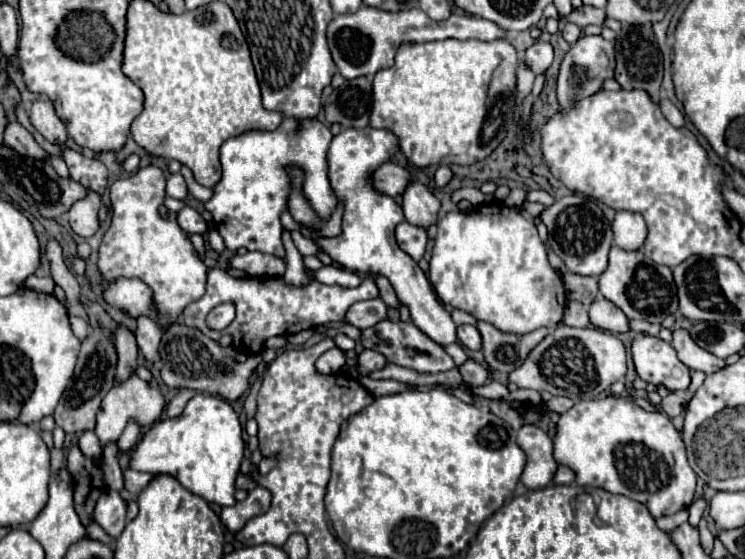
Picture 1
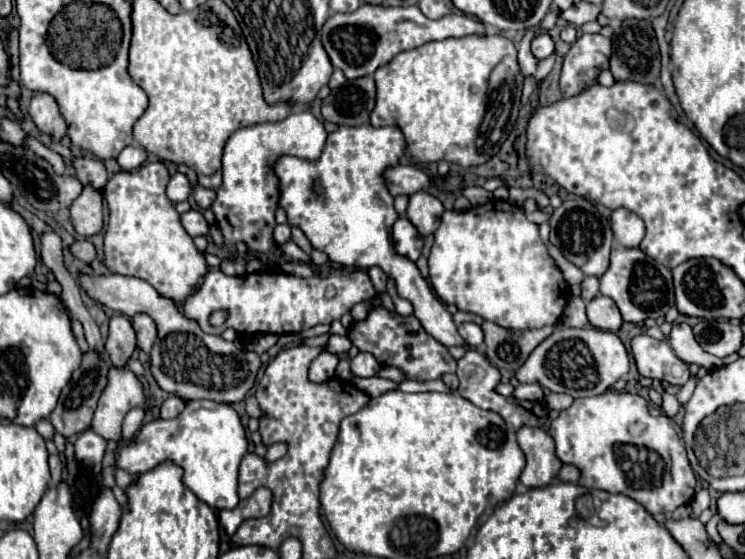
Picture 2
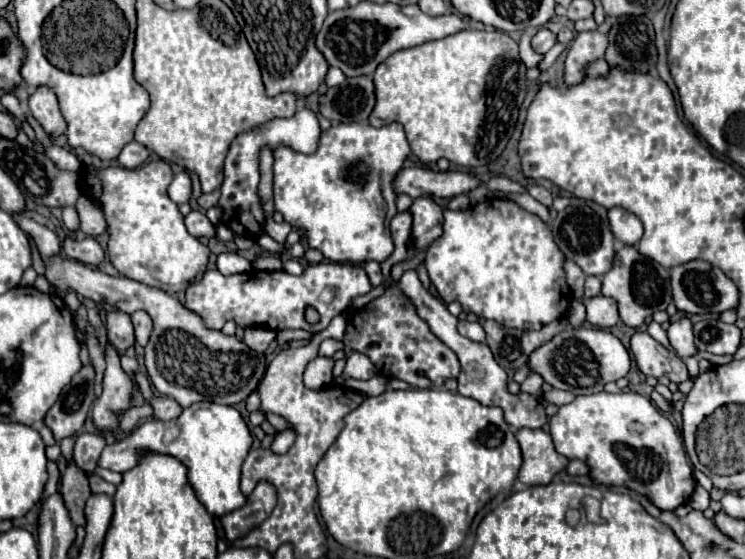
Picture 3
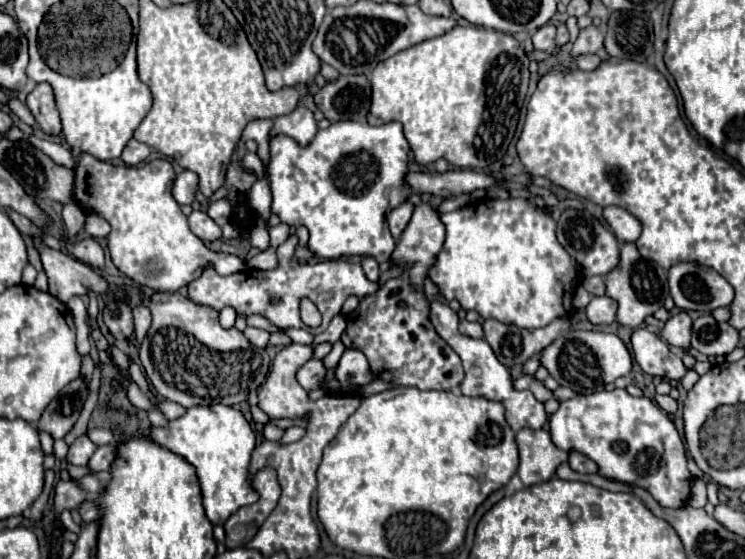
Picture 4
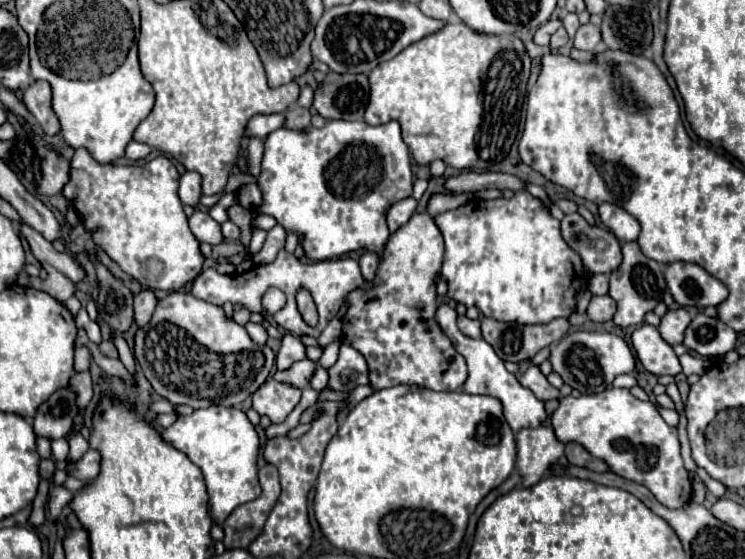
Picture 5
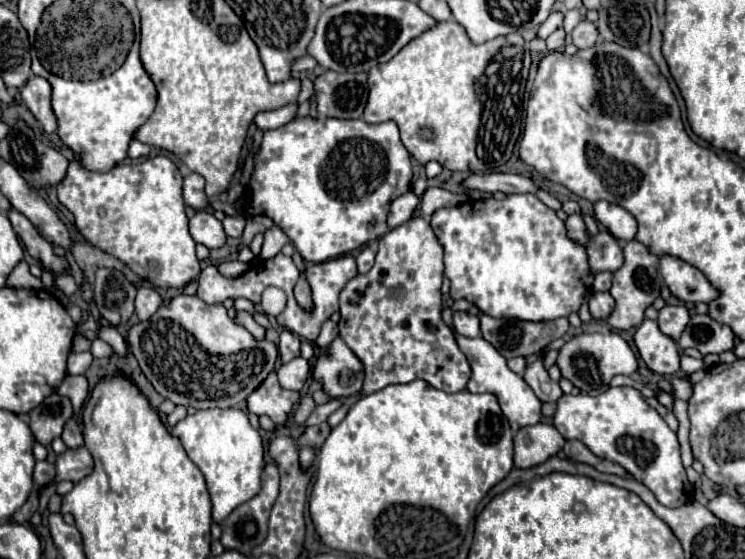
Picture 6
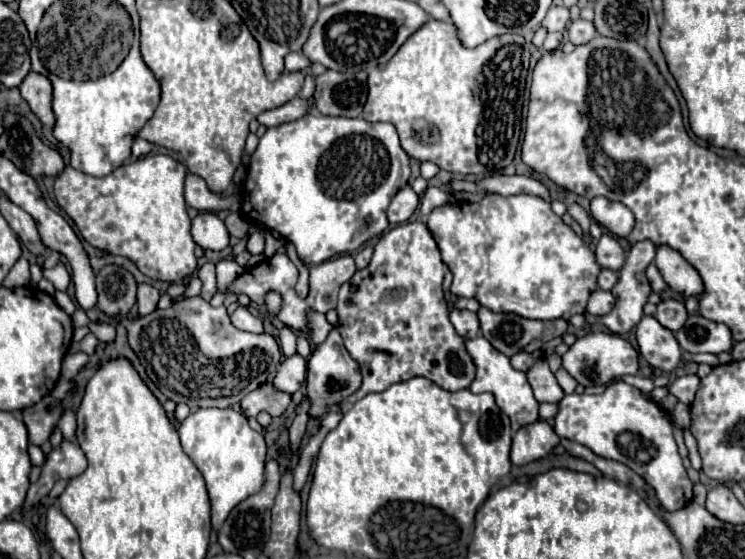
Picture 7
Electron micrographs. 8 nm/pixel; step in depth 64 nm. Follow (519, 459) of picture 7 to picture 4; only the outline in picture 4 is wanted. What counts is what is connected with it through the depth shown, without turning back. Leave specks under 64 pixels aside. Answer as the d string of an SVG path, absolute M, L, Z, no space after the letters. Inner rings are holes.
M524 428L516 434L516 442L520 450L518 476L524 486L548 482L556 468L568 460L568 454L552 444L548 430Z

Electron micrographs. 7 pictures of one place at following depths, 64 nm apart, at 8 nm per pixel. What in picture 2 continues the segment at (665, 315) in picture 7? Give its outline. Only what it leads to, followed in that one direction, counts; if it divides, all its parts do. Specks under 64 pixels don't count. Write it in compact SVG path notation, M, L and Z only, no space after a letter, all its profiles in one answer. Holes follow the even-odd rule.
M674 324L672 326L670 346L672 346L674 354L686 364L696 364L706 370L714 370L714 368L722 366L722 360L718 356L712 356L700 348L700 344L694 340L692 328L688 324Z

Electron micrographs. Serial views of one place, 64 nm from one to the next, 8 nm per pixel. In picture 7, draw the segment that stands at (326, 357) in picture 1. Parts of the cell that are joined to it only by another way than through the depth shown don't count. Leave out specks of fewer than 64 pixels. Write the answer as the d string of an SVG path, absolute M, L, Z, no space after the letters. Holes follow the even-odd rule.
M294 354L290 358L286 358L278 372L276 372L276 378L274 378L274 386L282 392L290 392L294 394L306 380L306 360L300 356L300 354Z

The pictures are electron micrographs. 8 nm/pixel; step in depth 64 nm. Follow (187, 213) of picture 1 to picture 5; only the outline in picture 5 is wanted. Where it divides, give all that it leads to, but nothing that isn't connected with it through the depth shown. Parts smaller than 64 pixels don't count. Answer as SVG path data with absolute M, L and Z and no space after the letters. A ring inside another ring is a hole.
M194 210L194 214L190 216L190 230L200 242L208 242L212 246L220 244L224 240L220 224L216 220L212 220L208 212Z

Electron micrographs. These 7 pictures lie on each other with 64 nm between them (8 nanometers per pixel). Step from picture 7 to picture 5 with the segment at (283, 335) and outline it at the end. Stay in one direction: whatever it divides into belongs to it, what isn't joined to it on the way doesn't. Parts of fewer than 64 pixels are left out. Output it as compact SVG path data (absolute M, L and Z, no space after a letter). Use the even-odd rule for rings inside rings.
M286 334L282 338L282 348L276 354L276 368L278 368L278 372L288 370L294 362L300 362L300 360L306 360L306 346L298 340L298 336Z

